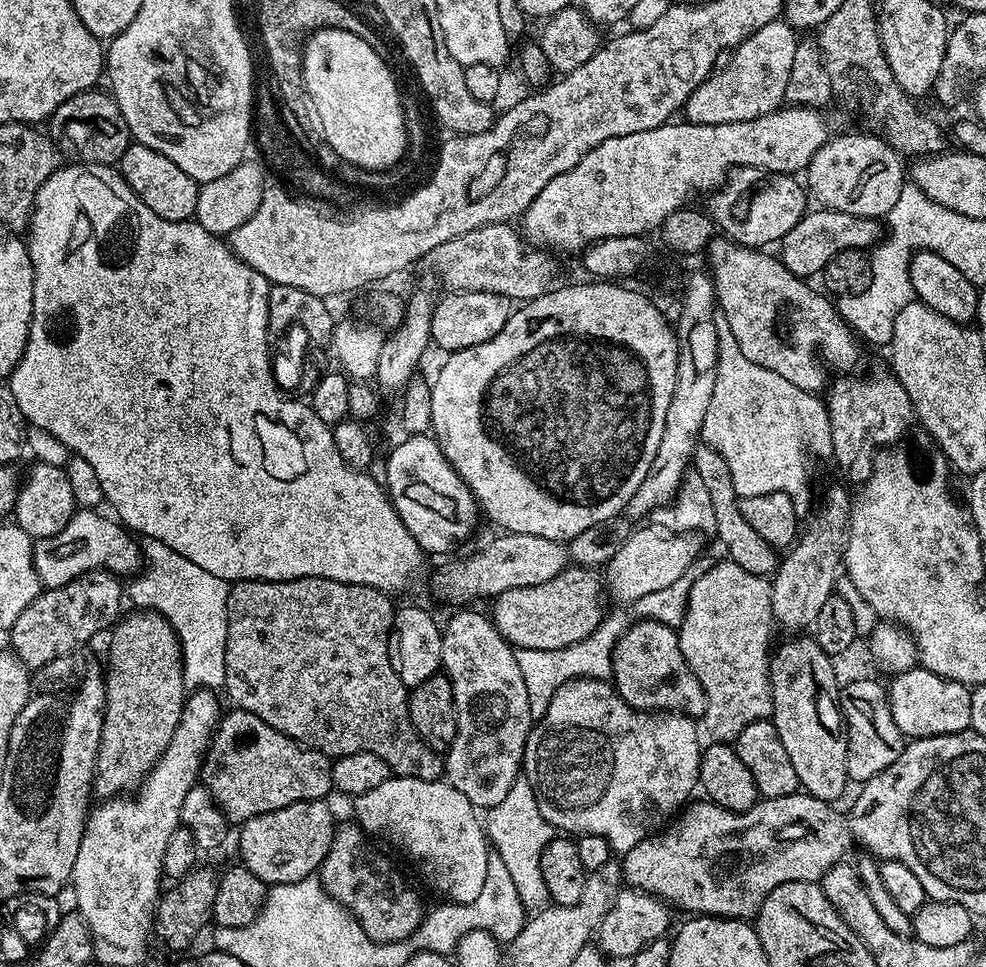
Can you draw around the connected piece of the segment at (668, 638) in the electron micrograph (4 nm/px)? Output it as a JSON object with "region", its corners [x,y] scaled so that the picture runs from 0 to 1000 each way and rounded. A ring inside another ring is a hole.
{"region":[[[656,639],[641,644],[634,648],[621,673],[620,702],[625,715],[648,736],[692,736],[713,741],[716,718],[692,676],[689,653],[681,645]]]}

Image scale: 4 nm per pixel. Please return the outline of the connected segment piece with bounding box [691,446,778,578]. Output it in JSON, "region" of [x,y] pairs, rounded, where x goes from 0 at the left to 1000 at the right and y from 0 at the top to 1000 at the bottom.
{"region":[[[710,461],[707,462],[705,472],[702,473],[701,483],[708,490],[708,494],[712,494],[712,499],[715,501],[720,511],[726,541],[724,554],[725,557],[730,557],[731,565],[738,570],[735,571],[737,578],[753,585],[753,589],[761,589],[761,594],[769,594],[776,598],[782,597],[789,586],[788,568],[781,566],[777,556],[773,556],[773,552],[769,552],[769,548],[765,548],[765,544],[761,544],[757,536],[753,536],[751,514],[744,507],[744,498],[740,494],[740,482],[736,482],[736,474],[732,474],[732,469],[728,469],[723,463]]]}

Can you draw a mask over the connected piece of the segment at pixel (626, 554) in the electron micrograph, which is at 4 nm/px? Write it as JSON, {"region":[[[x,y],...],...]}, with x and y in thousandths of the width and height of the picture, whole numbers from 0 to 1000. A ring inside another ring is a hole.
{"region":[[[661,542],[658,546],[646,545],[637,553],[627,573],[615,584],[615,612],[620,619],[622,616],[627,624],[640,627],[647,618],[655,618],[663,610],[675,610],[675,606],[697,595],[698,586],[711,574],[711,555],[704,550],[678,546]]]}

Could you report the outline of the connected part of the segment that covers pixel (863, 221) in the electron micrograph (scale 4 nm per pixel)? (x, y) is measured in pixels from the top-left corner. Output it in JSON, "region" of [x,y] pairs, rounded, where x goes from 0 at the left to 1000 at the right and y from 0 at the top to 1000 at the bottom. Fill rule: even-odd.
{"region":[[[835,213],[815,220],[814,225],[789,250],[789,268],[806,285],[824,287],[824,284],[835,282],[846,263],[863,256],[883,257],[895,247],[895,232],[891,226],[883,223],[867,223],[851,219]],[[827,217],[829,219],[827,219]]]}

